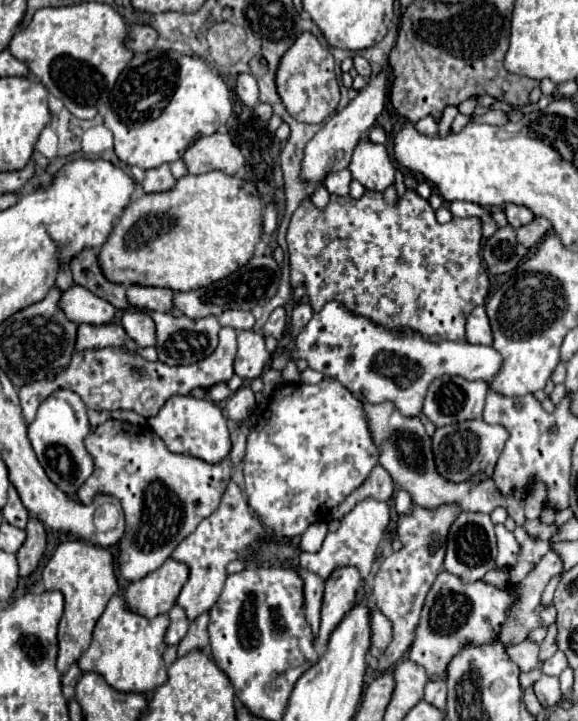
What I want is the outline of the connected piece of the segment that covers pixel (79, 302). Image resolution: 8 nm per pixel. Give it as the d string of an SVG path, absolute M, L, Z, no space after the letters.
M72 285L70 289L62 291L58 307L74 323L88 323L88 325L104 325L116 313L114 305L110 305L106 299L98 295L92 295L92 291L80 285Z

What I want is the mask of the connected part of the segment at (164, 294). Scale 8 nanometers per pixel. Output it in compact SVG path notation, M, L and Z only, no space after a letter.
M128 285L126 287L126 299L128 305L134 309L146 309L146 311L170 311L172 309L172 289L160 289L160 287L146 287L146 285Z

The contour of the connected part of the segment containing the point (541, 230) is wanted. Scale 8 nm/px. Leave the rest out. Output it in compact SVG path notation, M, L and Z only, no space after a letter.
M534 217L532 223L516 229L518 243L522 243L524 247L530 249L530 247L534 247L534 245L546 235L548 229L550 229L550 221L548 221L548 219L544 219L544 217Z

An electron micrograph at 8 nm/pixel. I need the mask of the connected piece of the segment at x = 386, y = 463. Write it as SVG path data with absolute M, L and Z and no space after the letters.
M362 401L364 415L368 419L368 429L372 431L372 439L380 451L380 465L390 473L396 489L402 489L410 493L414 505L424 507L424 509L436 509L440 505L456 505L462 511L482 511L482 513L492 513L496 507L504 507L510 517L522 525L524 523L524 501L526 501L526 519L538 519L544 503L546 503L546 485L544 483L534 483L530 487L530 493L524 489L512 491L508 495L500 493L494 479L488 477L484 481L462 481L462 483L452 483L436 471L436 461L432 455L432 439L426 433L424 425L420 423L418 417L406 417L402 415L394 403L384 401L384 403L366 403Z

